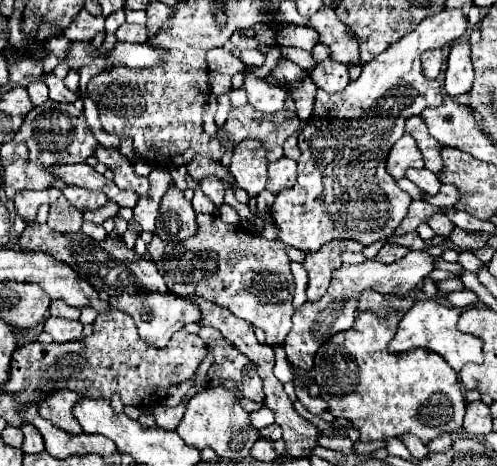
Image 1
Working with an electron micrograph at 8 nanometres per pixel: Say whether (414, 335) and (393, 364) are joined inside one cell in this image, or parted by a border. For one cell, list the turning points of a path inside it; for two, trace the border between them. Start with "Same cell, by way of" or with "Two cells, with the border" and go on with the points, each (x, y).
Two cells, with the border (403, 314), (403, 319), (398, 325), (398, 331), (388, 345), (390, 353), (400, 354), (401, 352), (422, 347), (438, 353), (439, 356), (446, 360)

